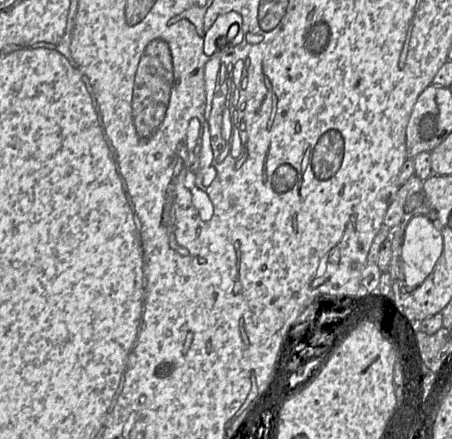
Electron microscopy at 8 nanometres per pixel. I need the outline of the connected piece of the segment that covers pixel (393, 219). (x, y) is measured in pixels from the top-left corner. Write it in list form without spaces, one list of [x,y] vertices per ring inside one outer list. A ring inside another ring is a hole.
[[[416,176],[400,186],[395,199],[386,211],[383,225],[389,229],[399,226],[404,219],[404,214],[425,216],[431,221],[436,220],[436,214],[430,209],[424,196],[423,181]]]

